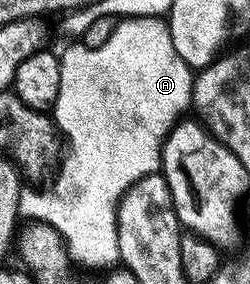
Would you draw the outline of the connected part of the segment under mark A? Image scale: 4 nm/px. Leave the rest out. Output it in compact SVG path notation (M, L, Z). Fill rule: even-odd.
M135 17L133 19L120 19L115 25L113 34L105 46L87 48L81 42L71 42L64 52L59 56L61 66L61 90L57 94L53 105L53 119L60 137L67 139L67 157L59 168L59 177L52 182L51 188L43 188L40 192L34 192L31 186L24 187L23 193L19 195L19 210L24 217L27 216L31 222L51 228L58 233L67 248L67 255L72 261L84 264L87 268L107 268L110 264L118 265L119 258L119 201L126 195L139 180L146 176L156 175L160 171L163 162L163 143L167 141L167 134L175 127L177 121L184 115L186 108L192 107L191 89L193 87L193 70L177 54L177 46L173 46L171 29L168 21L158 17Z

